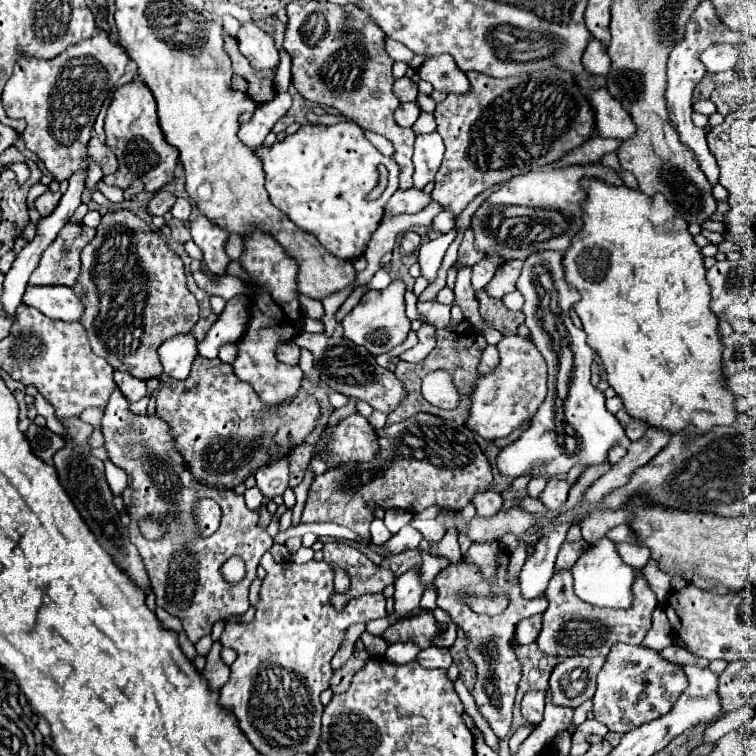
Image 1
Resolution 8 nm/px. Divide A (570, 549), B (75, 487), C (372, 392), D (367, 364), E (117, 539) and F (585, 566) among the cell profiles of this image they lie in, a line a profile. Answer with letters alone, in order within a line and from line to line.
A
B E
C D
F

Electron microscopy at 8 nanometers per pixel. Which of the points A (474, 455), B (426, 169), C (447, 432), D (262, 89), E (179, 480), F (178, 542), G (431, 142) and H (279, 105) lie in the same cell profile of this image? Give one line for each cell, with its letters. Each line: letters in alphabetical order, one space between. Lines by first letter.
A C
B G
D
E F
H

